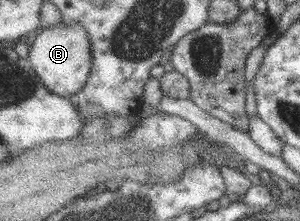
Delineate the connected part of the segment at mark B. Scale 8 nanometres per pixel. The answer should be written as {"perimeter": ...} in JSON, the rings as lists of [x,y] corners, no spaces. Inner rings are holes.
{"perimeter":[[[62,22],[42,30],[36,36],[28,58],[45,83],[45,87],[59,96],[67,97],[85,88],[91,74],[91,66],[93,66],[93,50],[92,38],[89,37],[89,32],[83,25]]]}

